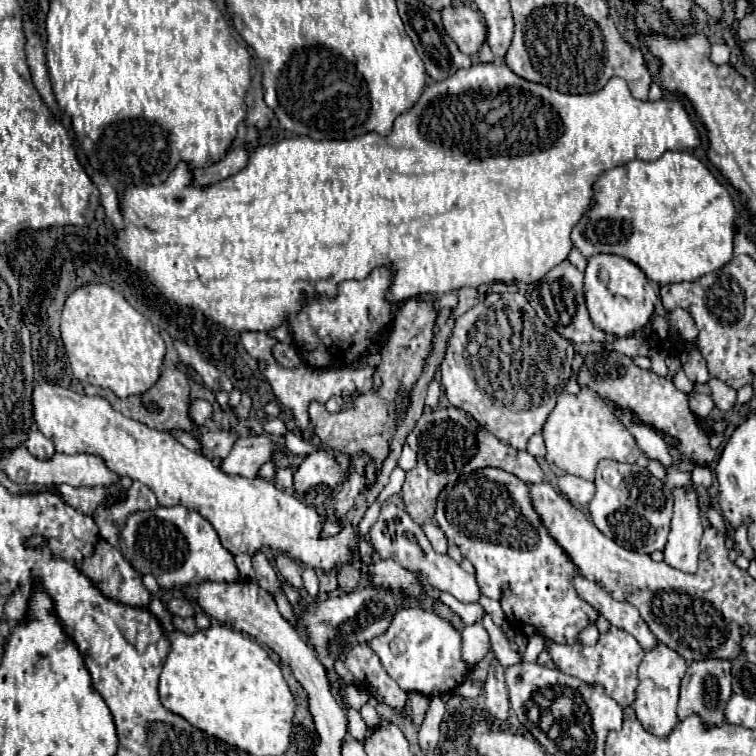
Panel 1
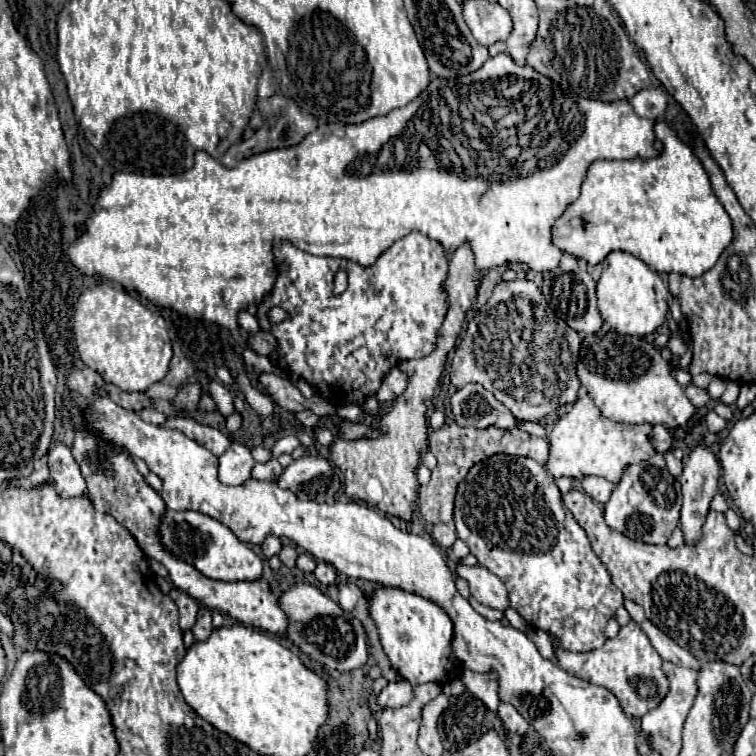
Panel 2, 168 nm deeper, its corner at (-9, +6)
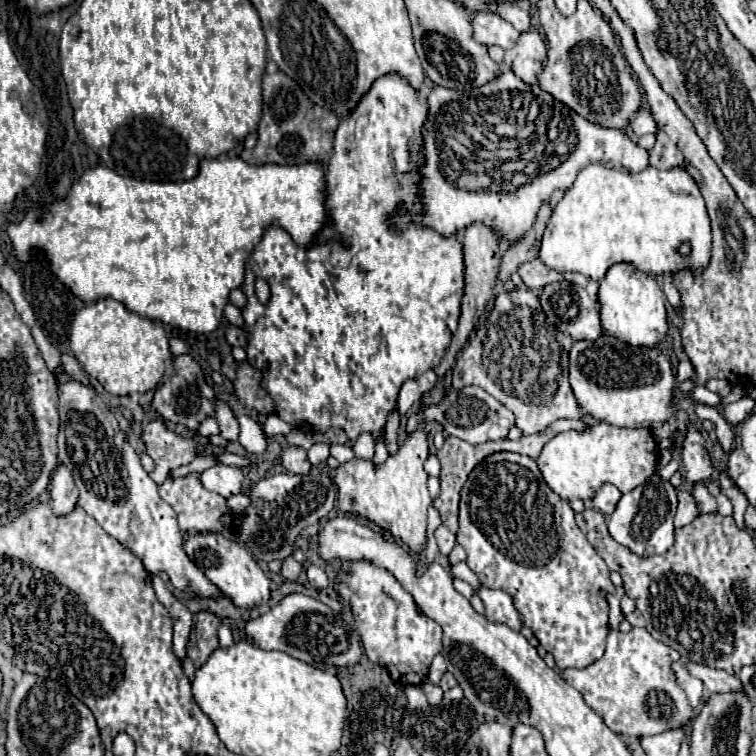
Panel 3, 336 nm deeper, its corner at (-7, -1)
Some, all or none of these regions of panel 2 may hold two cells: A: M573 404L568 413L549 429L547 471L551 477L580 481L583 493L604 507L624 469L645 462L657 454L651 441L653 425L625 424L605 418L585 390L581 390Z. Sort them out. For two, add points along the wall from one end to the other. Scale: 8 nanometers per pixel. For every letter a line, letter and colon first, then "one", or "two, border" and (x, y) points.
A: two, border (581, 481), (586, 475), (597, 475), (615, 484)

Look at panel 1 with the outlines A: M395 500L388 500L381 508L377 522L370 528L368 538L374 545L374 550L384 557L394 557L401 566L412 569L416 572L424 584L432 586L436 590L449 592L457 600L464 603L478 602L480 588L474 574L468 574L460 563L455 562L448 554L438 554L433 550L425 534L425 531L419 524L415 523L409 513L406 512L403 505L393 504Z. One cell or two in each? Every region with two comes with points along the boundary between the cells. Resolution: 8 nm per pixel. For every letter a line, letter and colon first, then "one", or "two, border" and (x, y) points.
A: one

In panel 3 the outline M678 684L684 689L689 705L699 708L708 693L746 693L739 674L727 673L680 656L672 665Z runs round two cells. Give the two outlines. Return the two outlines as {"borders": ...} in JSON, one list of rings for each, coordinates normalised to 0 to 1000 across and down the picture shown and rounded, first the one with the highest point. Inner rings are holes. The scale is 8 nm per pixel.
{"borders":[[[[899,868],[899,872],[890,877],[889,884],[896,896],[897,905],[899,905],[901,910],[907,915],[911,933],[917,937],[925,937],[931,929],[931,922],[934,922],[935,917],[933,915],[931,905],[925,896],[915,894],[911,889],[909,884],[911,877],[914,877],[913,870]]],[[[914,876],[909,881],[915,894],[925,896],[937,917],[987,917],[978,892],[962,890],[955,885],[943,885],[935,880]]]]}

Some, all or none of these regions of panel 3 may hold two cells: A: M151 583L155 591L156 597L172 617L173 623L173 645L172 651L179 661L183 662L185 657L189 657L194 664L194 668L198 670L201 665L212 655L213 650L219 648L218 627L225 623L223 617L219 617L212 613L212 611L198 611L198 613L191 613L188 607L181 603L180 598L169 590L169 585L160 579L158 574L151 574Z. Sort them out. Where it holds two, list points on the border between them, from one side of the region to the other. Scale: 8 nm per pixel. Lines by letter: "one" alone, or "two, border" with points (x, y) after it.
A: two, border (193, 614), (185, 646), (187, 655)

